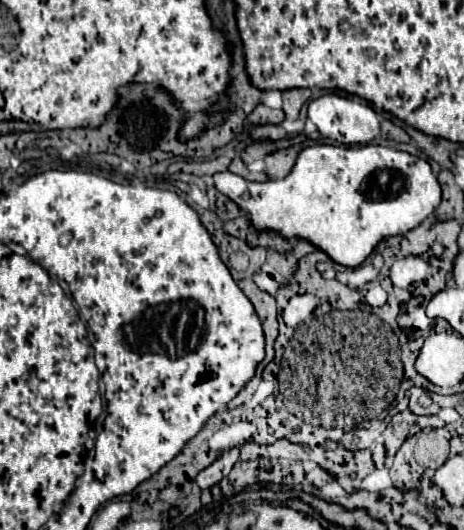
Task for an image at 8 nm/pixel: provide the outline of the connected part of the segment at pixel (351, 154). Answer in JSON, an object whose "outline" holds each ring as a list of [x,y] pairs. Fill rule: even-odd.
{"outline":[[[371,143],[355,147],[312,145],[300,151],[296,165],[284,179],[254,183],[230,171],[222,171],[214,175],[214,185],[250,217],[254,229],[274,231],[284,239],[304,239],[316,249],[324,251],[330,259],[346,267],[360,265],[382,239],[412,231],[430,215],[434,215],[436,207],[440,205],[440,185],[424,159]],[[244,191],[250,191],[252,195],[248,201],[244,201],[242,197]]]}

